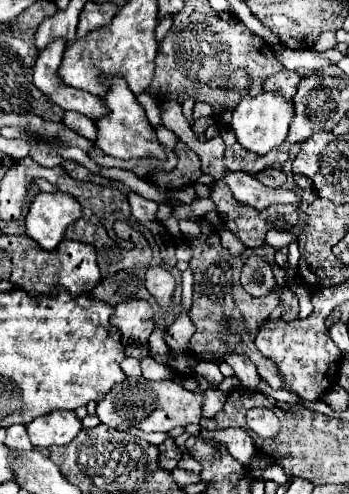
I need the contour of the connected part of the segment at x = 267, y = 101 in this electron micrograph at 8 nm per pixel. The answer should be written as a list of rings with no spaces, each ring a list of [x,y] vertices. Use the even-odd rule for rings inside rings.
[[[262,91],[260,95],[244,95],[240,99],[238,107],[232,111],[232,125],[230,127],[234,129],[236,139],[242,147],[246,147],[258,155],[264,155],[270,149],[284,143],[292,115],[294,115],[294,105],[290,101],[286,101],[280,93]]]

